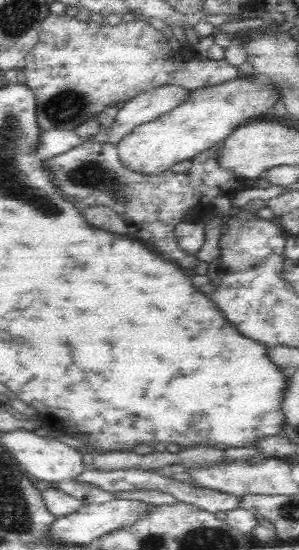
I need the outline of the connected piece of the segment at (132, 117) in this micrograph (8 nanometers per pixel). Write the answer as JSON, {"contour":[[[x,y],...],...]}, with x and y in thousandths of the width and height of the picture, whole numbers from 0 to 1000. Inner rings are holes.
{"contour":[[[545,155],[462,171],[428,182],[388,207],[381,227],[355,240],[328,236],[311,258],[368,258],[388,264],[438,235],[515,220],[615,187],[649,164],[592,155]]]}

